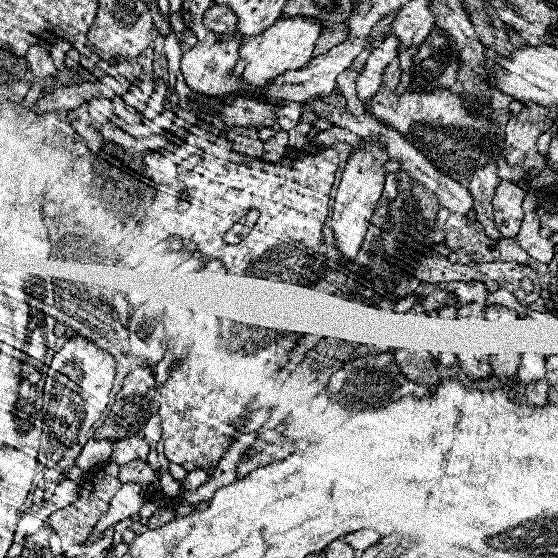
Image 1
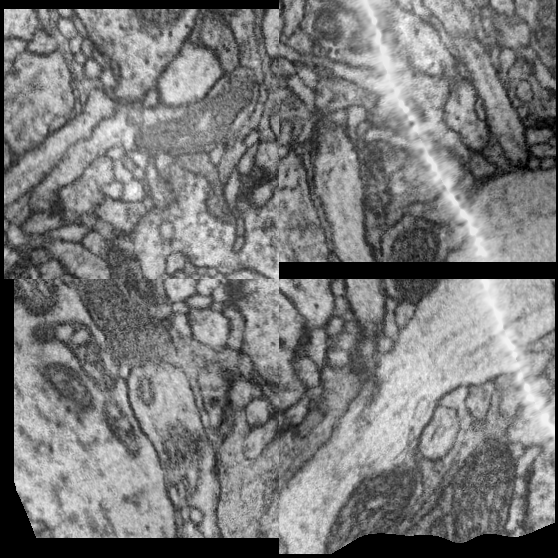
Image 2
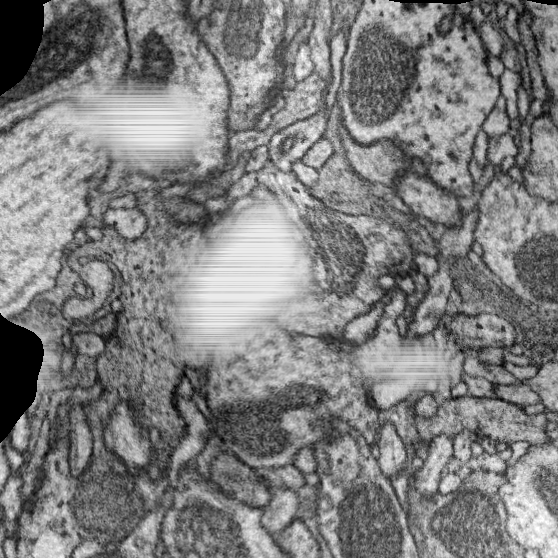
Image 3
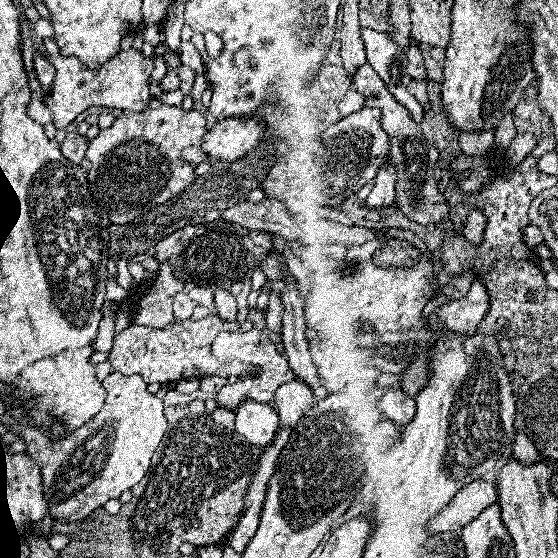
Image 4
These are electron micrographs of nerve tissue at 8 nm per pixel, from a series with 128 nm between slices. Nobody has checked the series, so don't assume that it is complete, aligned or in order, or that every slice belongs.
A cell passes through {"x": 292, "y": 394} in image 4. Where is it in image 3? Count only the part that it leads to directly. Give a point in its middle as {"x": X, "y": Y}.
{"x": 392, "y": 456}

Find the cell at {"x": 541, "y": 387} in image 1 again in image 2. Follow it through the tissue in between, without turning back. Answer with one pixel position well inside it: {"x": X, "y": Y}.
{"x": 542, "y": 150}

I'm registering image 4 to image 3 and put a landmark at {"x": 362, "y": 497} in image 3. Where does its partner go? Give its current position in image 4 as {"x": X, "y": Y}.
{"x": 332, "y": 427}

